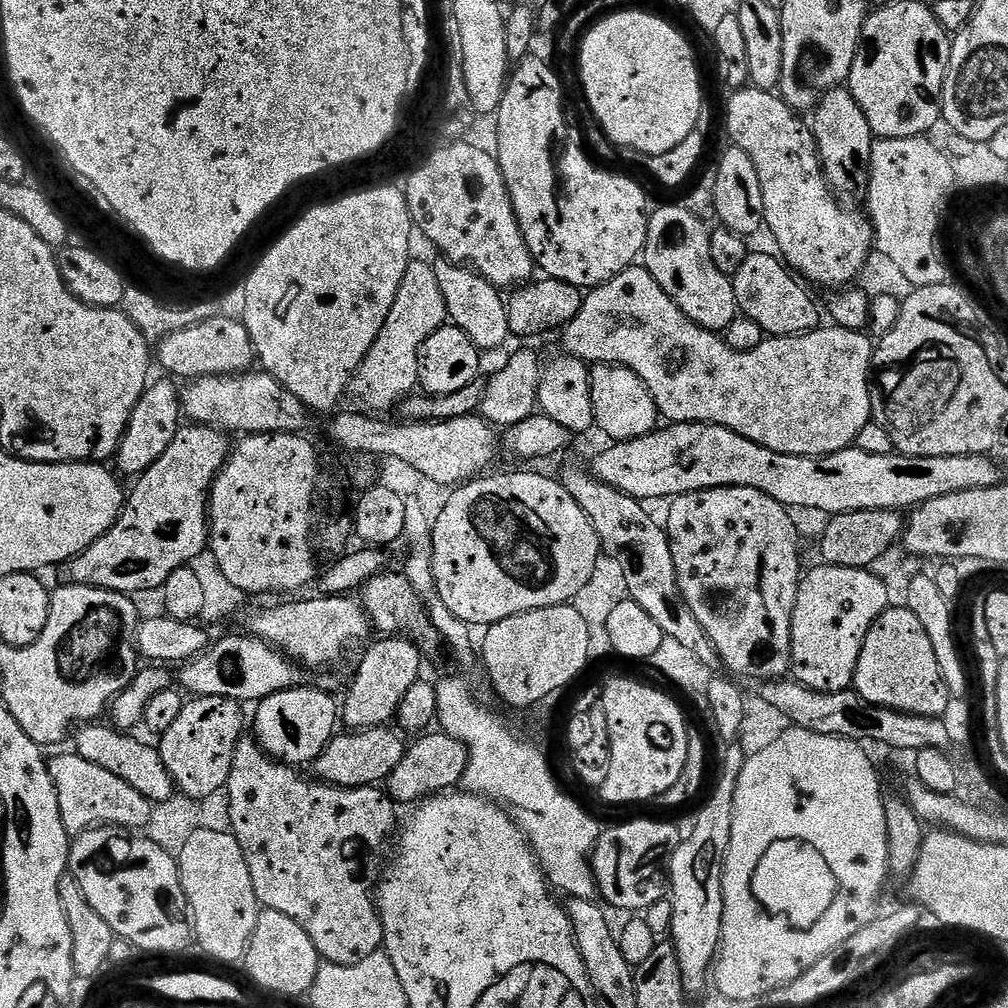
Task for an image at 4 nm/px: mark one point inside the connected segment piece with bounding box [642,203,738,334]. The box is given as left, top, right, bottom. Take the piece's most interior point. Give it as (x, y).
(676, 253)

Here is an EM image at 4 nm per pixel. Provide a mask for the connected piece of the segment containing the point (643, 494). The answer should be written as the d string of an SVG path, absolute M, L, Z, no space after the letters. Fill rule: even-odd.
M669 423L664 427L642 438L609 443L607 445L609 448L605 452L598 453L596 461L590 465L593 477L622 490L622 494L632 496L641 502L664 499L667 501L674 496L681 496L687 492L701 492L707 488L753 488L774 498L774 502L783 504L789 510L809 508L812 512L828 512L829 517L843 512L861 512L862 510L882 510L883 512L911 510L934 498L942 498L946 494L956 494L962 490L982 490L1002 483L1000 468L988 454L983 456L978 454L969 456L893 454L887 456L886 454L866 454L853 446L829 456L795 456L766 450L766 446L758 446L758 442L750 442L750 438L742 438L742 434L734 434L734 430L717 424Z

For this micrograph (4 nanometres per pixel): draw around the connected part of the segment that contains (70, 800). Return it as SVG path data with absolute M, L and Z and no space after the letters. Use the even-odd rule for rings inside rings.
M75 751L60 752L48 760L48 773L56 787L64 828L70 834L79 834L101 825L115 825L125 830L143 829L152 813L153 801L148 800L130 782L122 782L118 774L94 766Z

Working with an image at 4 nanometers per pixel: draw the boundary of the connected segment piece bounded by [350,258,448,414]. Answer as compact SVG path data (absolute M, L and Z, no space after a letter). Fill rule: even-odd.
M412 258L406 266L401 286L384 325L381 326L381 332L374 338L369 352L352 375L351 395L356 395L365 404L365 409L384 414L387 413L384 412L387 408L396 403L399 405L409 394L415 393L420 382L418 350L422 342L426 342L426 338L430 338L430 334L443 326L447 320L446 298L442 298L442 286L438 286L435 267L424 260Z

